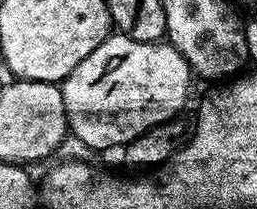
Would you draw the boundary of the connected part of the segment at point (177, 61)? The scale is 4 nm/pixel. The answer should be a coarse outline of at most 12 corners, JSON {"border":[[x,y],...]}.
{"border":[[111,34],[60,84],[99,153],[183,114],[169,42]]}

